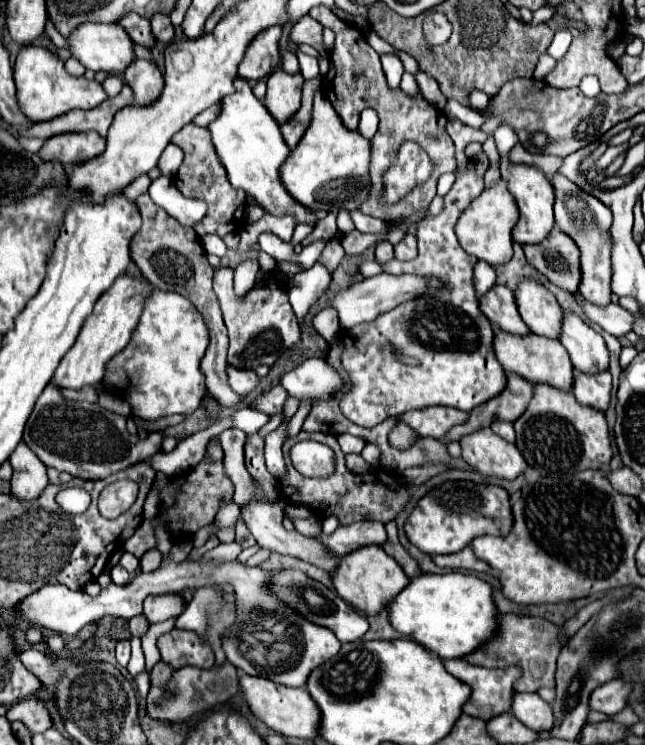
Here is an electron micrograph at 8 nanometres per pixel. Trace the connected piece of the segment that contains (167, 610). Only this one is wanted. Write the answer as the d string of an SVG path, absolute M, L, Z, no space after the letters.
M159 594L145 598L145 610L149 622L163 622L169 618L177 618L185 608L185 598L181 594Z

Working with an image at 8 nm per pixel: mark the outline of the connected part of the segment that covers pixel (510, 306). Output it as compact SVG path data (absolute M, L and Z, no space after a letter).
M505 286L491 288L479 300L479 308L491 320L491 324L497 326L499 330L509 332L509 334L517 334L517 336L529 334L529 328L521 320L517 304L515 304L515 296L509 288L505 288Z

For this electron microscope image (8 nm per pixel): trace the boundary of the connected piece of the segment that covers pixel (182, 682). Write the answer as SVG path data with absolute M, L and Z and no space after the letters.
M225 662L223 666L213 666L213 670L199 670L195 666L185 666L173 674L167 686L151 686L147 694L147 712L151 718L177 722L193 714L199 714L207 708L213 708L217 704L223 704L225 700L235 696L237 690L239 690L237 670L231 662Z

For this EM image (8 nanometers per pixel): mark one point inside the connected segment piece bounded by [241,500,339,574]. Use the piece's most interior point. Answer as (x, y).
(263, 519)

